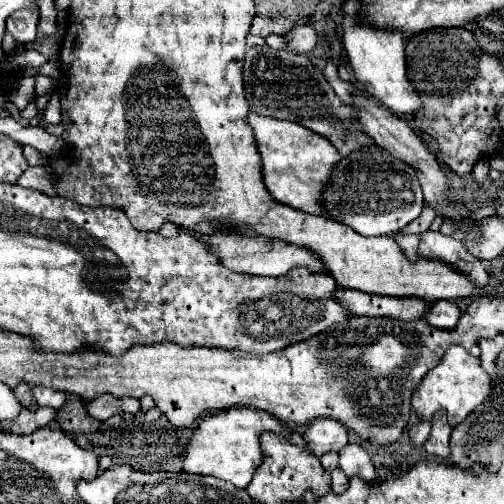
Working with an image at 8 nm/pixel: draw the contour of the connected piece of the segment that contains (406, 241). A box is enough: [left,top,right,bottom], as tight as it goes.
[396,235,418,259]

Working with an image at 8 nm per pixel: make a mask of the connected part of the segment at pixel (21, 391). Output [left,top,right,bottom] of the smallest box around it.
[14,381,36,407]

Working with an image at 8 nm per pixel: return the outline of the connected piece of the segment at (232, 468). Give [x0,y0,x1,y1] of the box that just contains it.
[184,407,304,487]

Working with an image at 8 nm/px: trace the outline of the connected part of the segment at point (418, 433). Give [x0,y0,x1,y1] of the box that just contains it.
[408,421,430,447]

